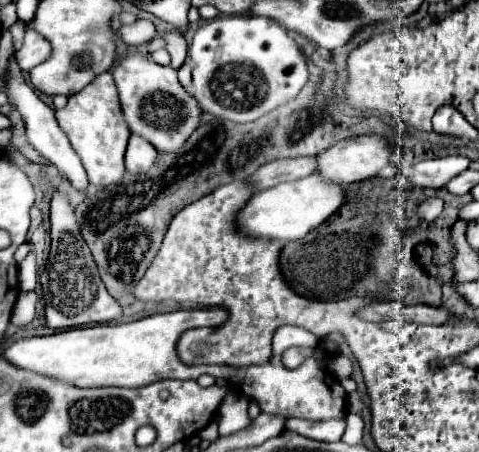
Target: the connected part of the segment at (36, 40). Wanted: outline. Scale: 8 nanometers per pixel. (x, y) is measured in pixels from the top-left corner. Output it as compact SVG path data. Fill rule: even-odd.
M27 29L23 47L17 51L17 63L23 71L29 71L35 65L43 63L51 55L51 51L53 49L49 47L49 41L43 35L37 35L37 31Z

